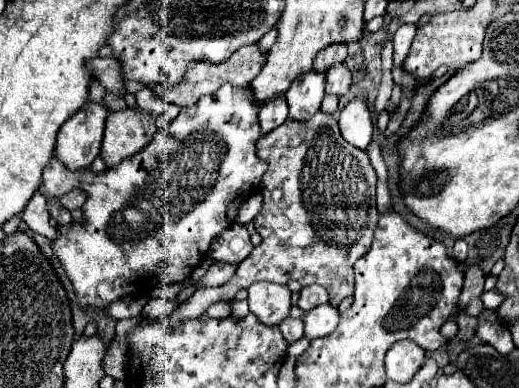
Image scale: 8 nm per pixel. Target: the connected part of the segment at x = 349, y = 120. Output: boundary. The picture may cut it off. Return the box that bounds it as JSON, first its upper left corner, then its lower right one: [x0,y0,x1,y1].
[340,98,374,150]

